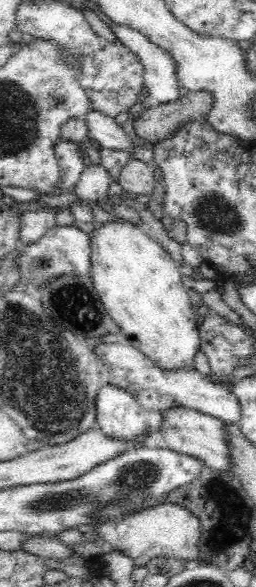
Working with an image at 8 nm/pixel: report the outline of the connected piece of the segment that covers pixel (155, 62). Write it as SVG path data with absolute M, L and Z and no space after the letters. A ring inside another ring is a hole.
M111 22L111 31L127 49L133 51L139 62L143 65L144 85L148 88L149 98L151 103L165 104L166 102L173 102L181 98L179 95L179 86L176 77L175 61L171 54L150 42L143 34L137 30L132 30L129 26L120 26L116 22Z

